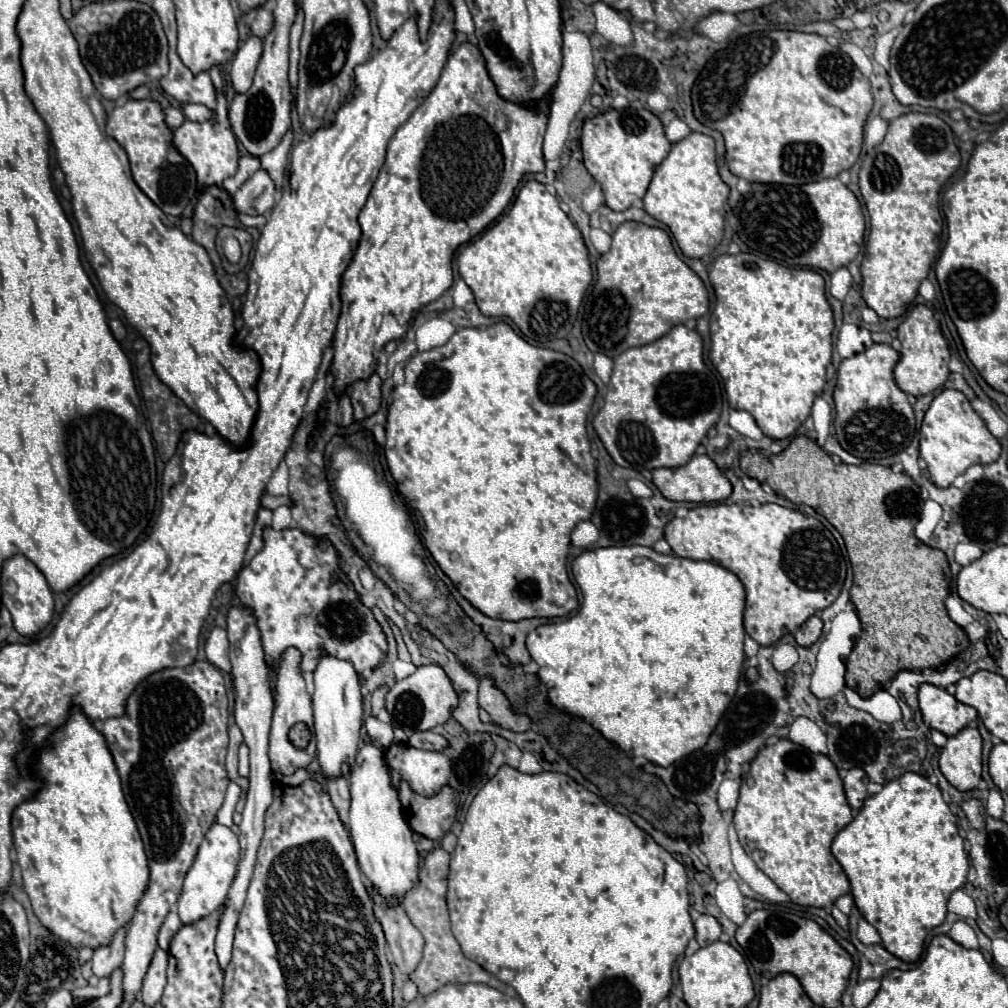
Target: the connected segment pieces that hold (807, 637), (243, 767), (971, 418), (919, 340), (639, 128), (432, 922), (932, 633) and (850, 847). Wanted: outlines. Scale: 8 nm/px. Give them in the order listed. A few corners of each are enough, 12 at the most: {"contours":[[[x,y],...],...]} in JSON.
{"contours":[[[817,615],[793,631],[799,645],[809,647],[819,639],[823,621]],[[239,747],[239,775],[249,777],[249,749]],[[961,391],[925,413],[919,451],[931,483],[949,487],[1001,443]],[[933,311],[899,325],[899,389],[921,397],[949,377],[949,345]],[[657,115],[587,119],[581,149],[605,203],[643,199],[671,143]],[[429,851],[403,899],[425,939],[411,973],[421,995],[447,983],[507,991],[467,959],[445,903],[449,853]],[[795,437],[765,483],[843,535],[863,623],[847,687],[969,647],[921,487]],[[903,773],[831,851],[907,963],[969,855],[941,789]]]}

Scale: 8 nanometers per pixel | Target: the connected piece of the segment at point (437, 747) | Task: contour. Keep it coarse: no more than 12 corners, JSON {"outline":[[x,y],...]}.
{"outline":[[415,731],[409,743],[417,749],[445,751],[447,739],[435,731]]}

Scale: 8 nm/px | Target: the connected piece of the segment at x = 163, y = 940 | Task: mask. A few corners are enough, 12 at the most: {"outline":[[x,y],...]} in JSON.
{"outline":[[169,911],[159,929],[159,947],[169,949],[171,937],[181,929],[181,919]]}

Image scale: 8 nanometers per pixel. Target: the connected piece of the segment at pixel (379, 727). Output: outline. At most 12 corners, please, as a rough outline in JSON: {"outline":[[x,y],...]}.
{"outline":[[375,717],[363,725],[371,743],[385,751],[393,741],[393,729]]}

